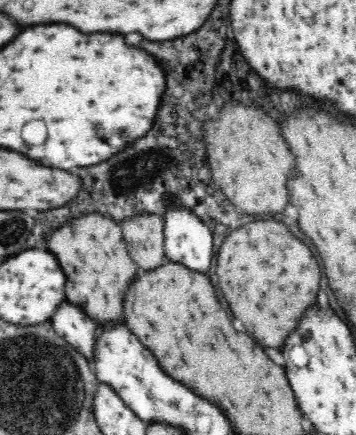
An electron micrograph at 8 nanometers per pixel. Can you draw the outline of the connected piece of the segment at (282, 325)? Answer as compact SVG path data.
M259 221L231 233L221 247L217 279L231 313L261 343L281 351L285 339L299 327L303 315L317 303L319 263L313 253L297 241L285 225Z

